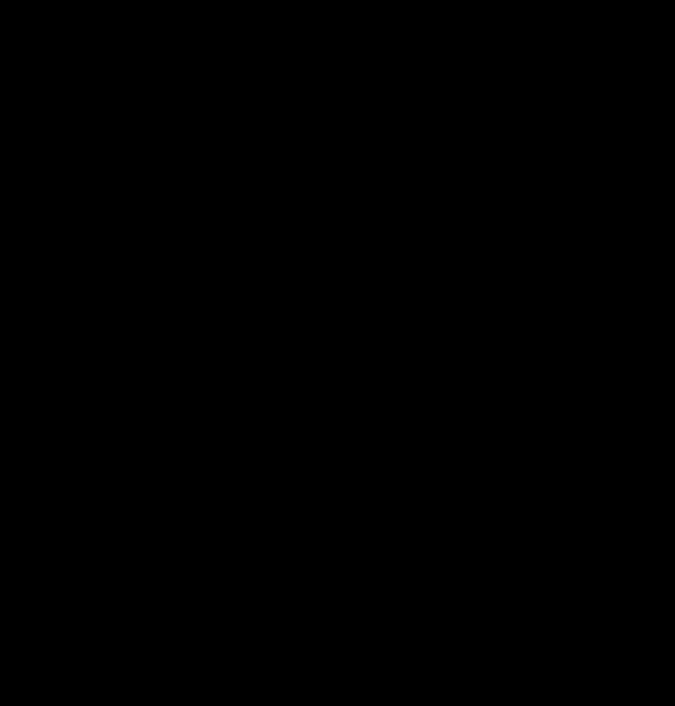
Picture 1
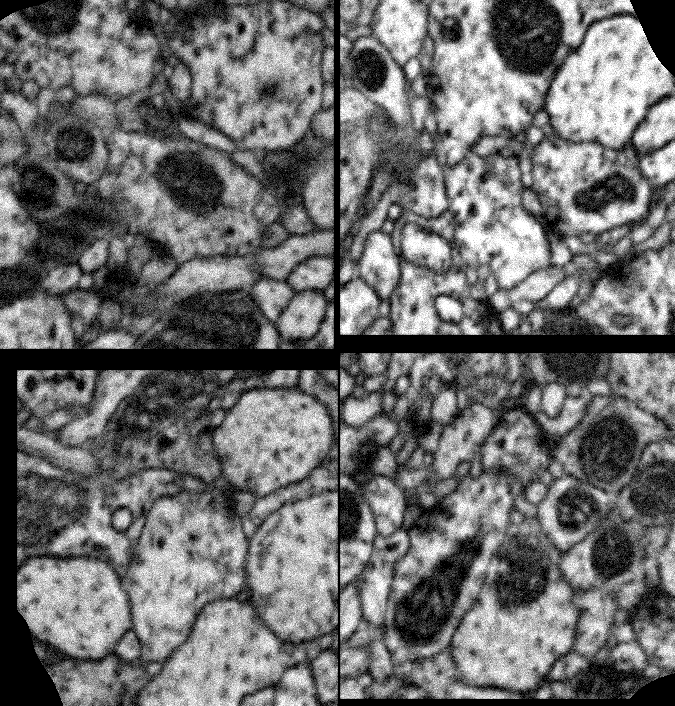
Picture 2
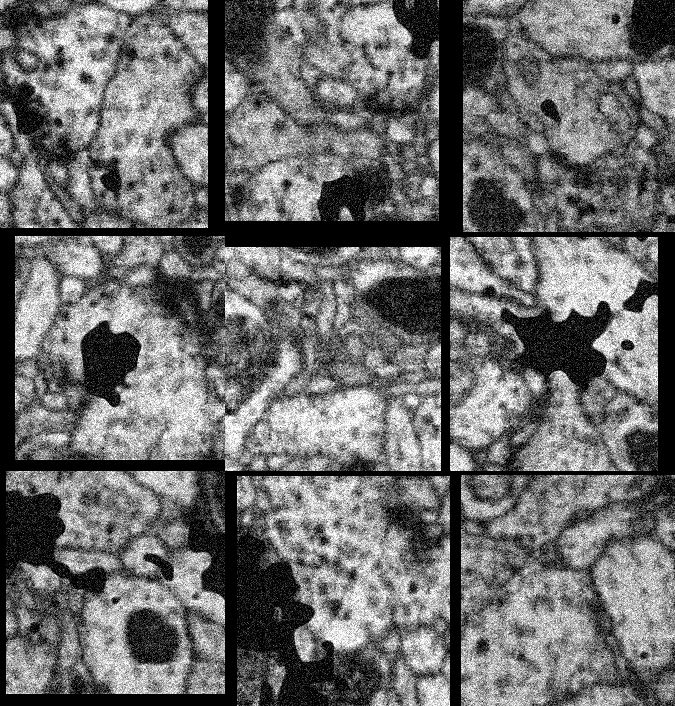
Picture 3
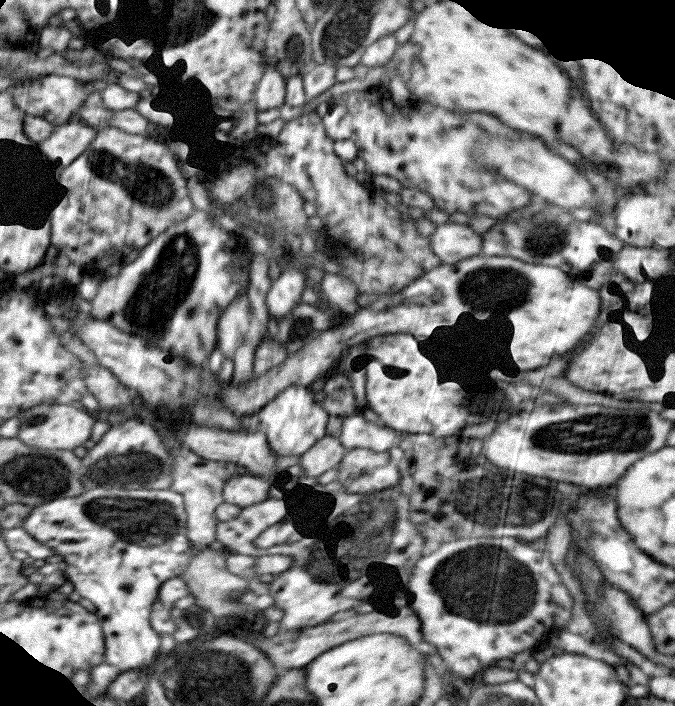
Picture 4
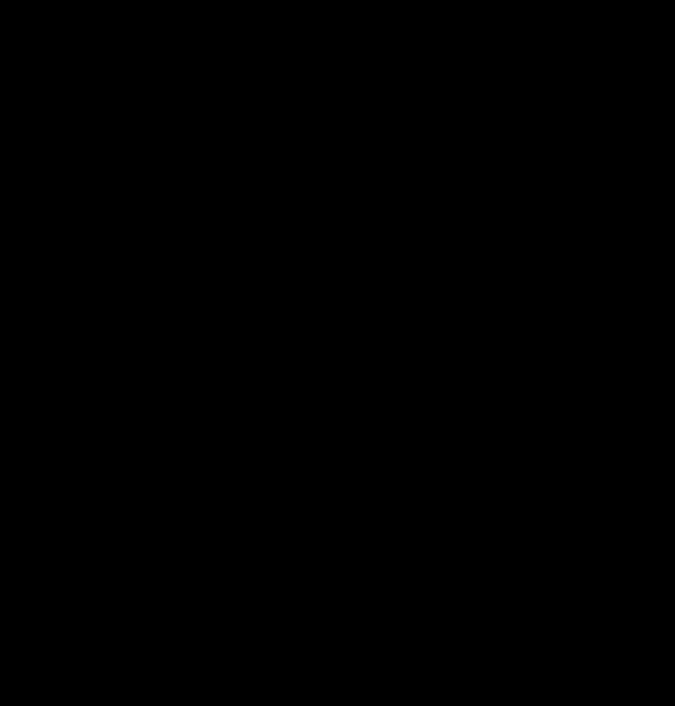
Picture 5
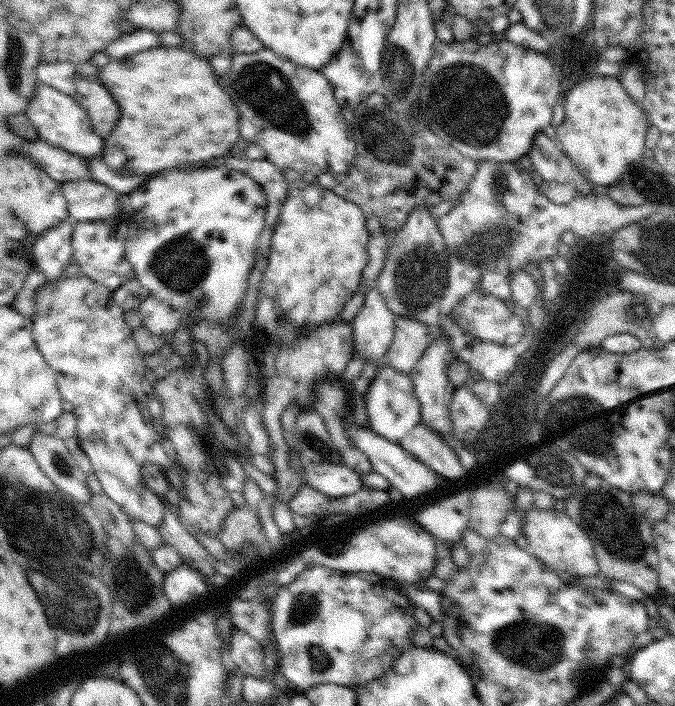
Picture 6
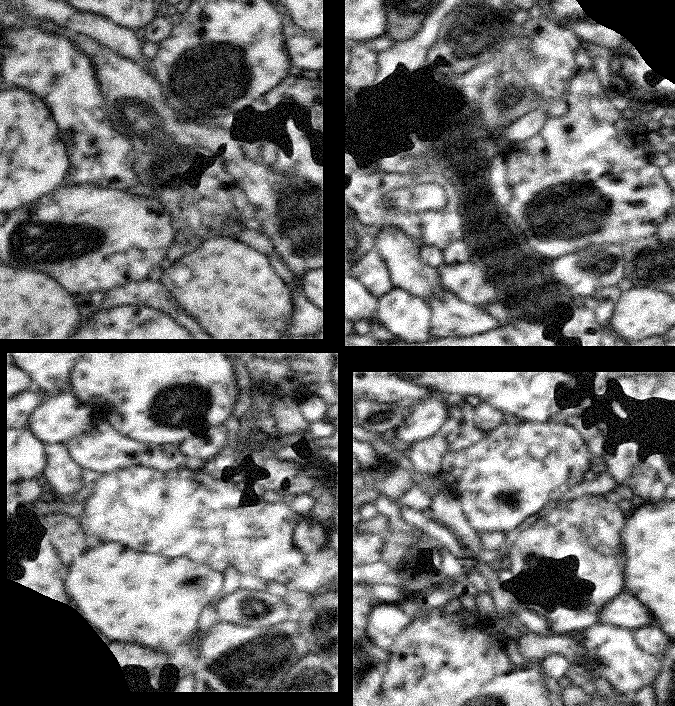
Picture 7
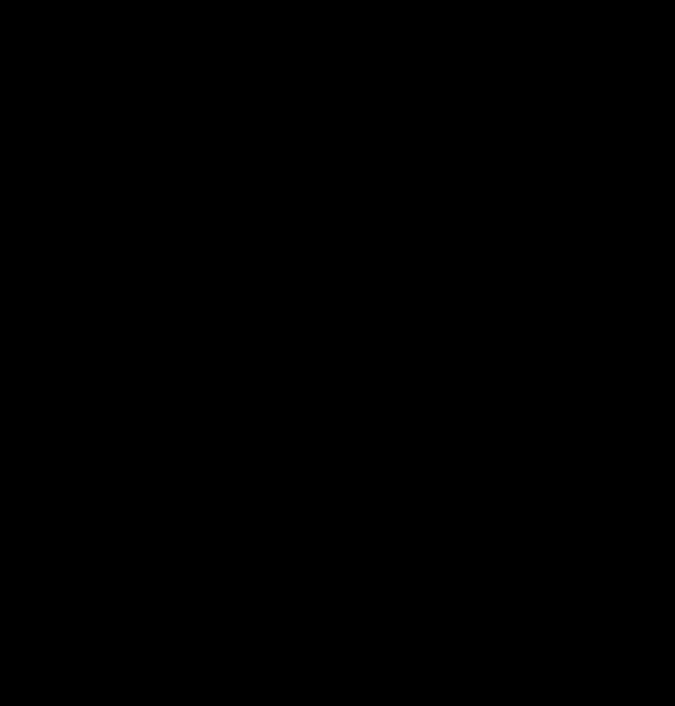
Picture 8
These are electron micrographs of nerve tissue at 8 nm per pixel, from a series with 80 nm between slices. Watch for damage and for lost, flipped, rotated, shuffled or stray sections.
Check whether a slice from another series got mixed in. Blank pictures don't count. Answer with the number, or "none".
3

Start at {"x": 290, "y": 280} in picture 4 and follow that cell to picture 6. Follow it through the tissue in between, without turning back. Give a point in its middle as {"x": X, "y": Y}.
{"x": 337, "y": 480}

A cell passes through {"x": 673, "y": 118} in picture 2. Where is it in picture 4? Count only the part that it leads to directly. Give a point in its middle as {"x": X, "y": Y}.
{"x": 64, "y": 144}

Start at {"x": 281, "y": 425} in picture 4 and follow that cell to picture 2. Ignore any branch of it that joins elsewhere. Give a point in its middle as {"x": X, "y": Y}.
{"x": 317, "y": 271}

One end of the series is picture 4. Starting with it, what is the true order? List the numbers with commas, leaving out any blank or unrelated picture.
4, 6, 7, 2

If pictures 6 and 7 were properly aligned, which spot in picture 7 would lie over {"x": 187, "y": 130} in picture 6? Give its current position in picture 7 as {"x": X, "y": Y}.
{"x": 34, "y": 316}

